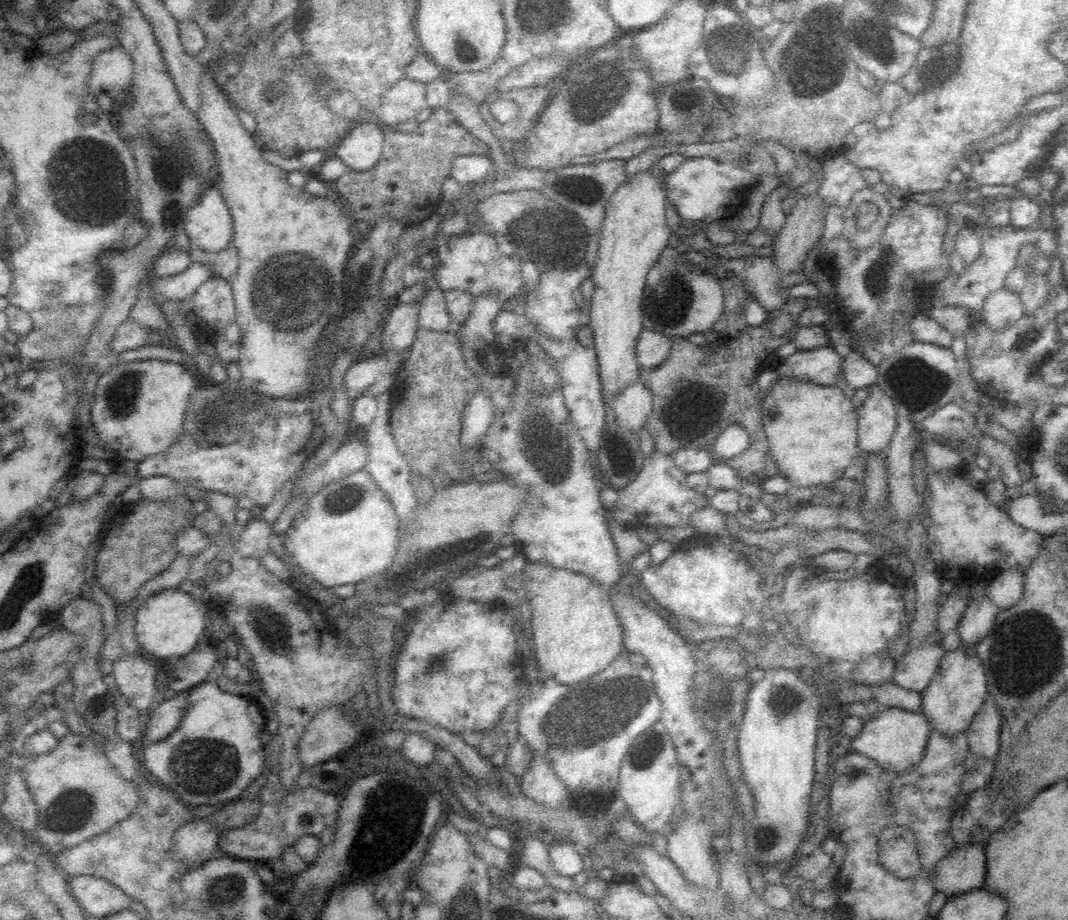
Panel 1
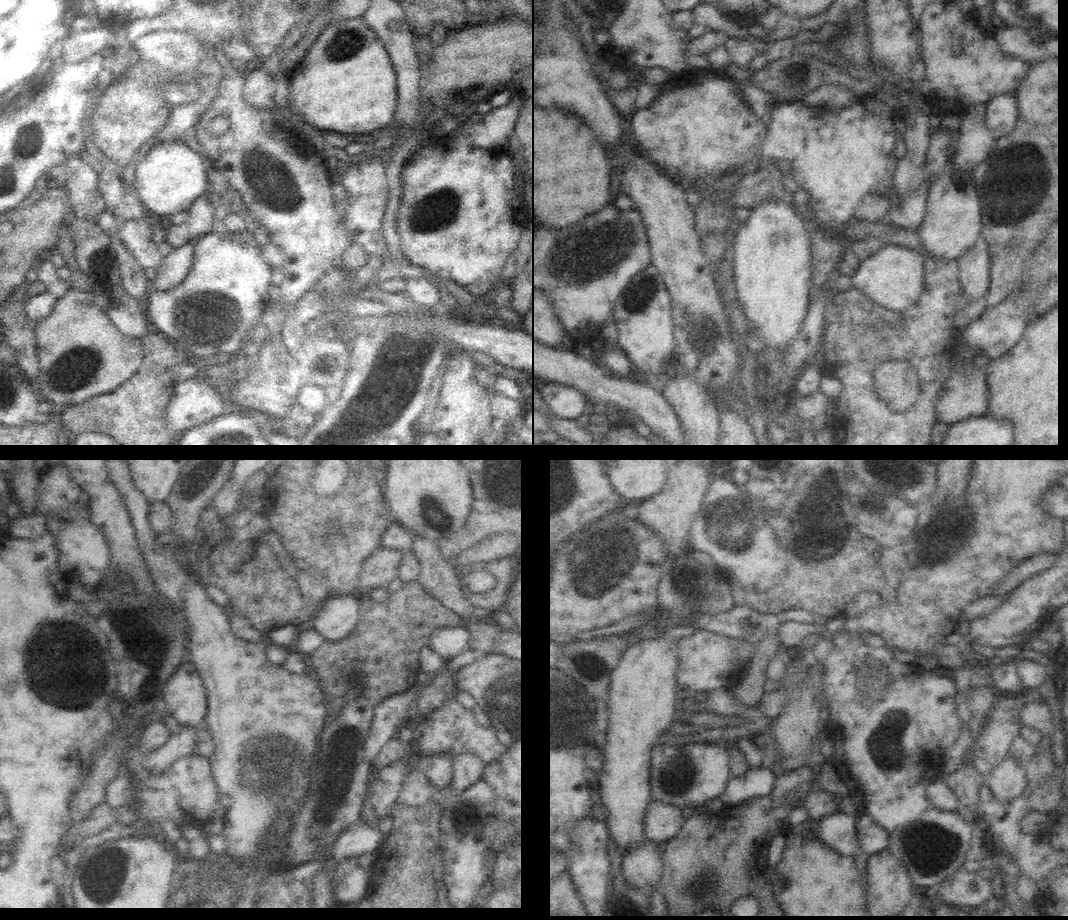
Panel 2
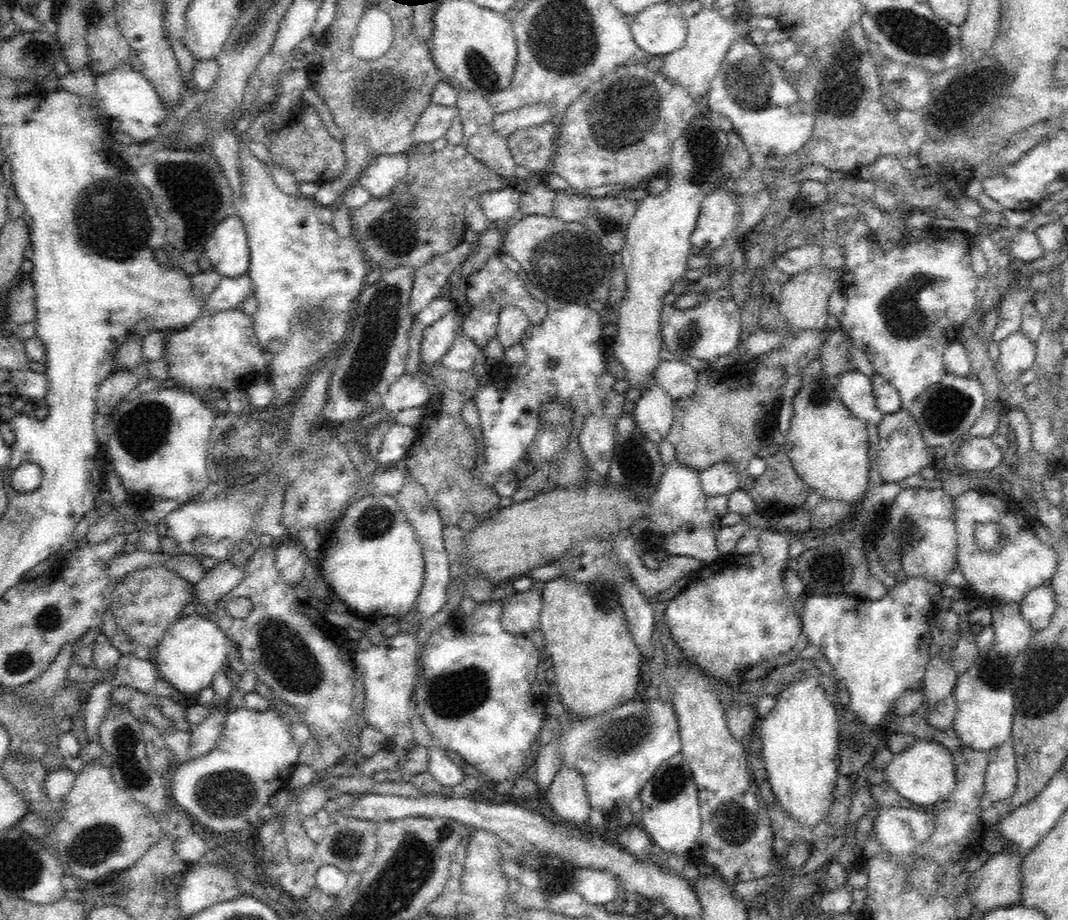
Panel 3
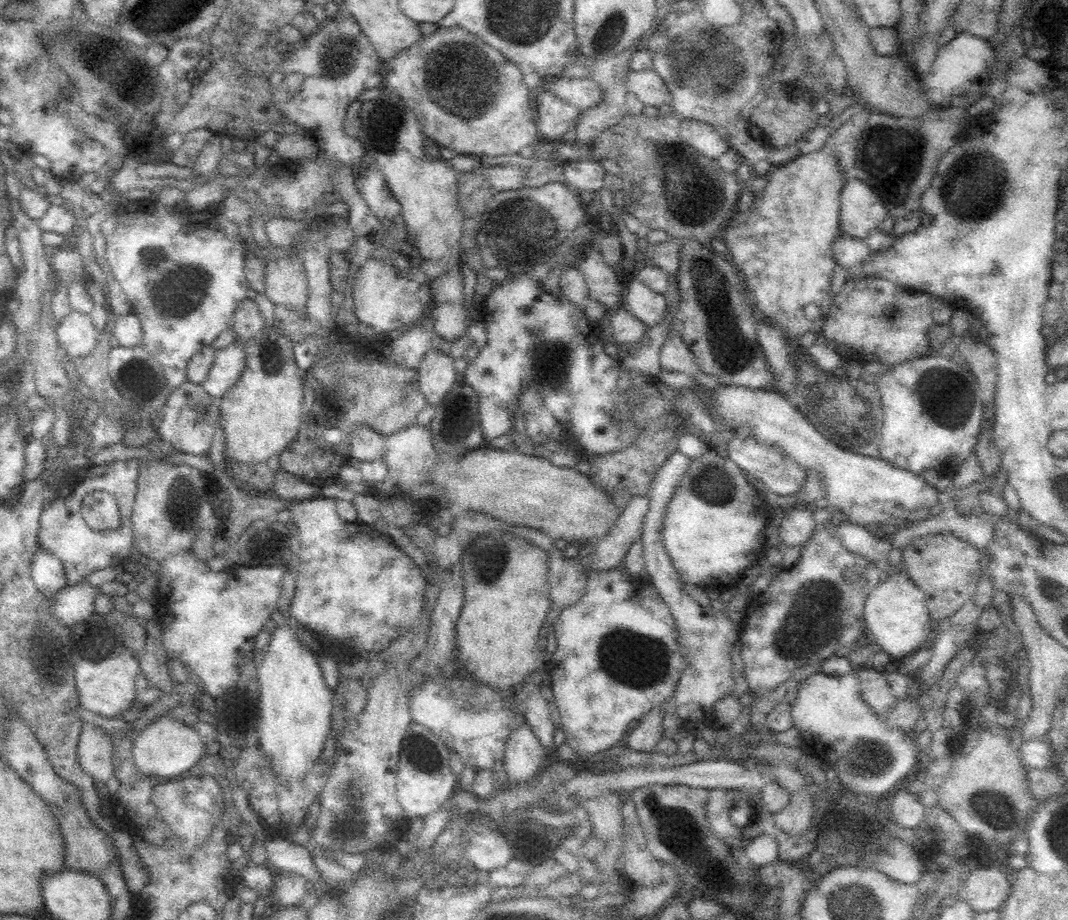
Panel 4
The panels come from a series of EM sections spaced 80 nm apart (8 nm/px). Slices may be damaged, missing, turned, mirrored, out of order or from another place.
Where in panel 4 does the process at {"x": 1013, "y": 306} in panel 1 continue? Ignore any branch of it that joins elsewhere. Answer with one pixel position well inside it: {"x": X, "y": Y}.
{"x": 75, "y": 334}

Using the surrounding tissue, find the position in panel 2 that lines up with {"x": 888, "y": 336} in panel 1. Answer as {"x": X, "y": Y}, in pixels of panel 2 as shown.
{"x": 897, "y": 802}

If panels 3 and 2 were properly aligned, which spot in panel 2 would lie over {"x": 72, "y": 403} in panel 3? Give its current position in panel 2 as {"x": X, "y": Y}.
{"x": 31, "y": 851}

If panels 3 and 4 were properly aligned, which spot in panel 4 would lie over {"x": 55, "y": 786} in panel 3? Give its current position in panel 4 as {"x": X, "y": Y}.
{"x": 1037, "y": 751}

